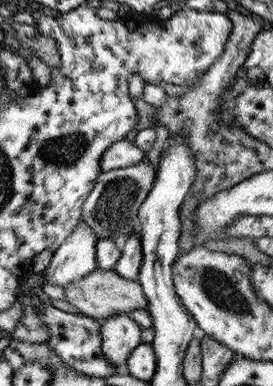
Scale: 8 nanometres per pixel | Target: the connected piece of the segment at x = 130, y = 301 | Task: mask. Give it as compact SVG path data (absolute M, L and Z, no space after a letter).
M93 270L90 274L70 281L66 287L62 288L64 300L76 307L80 312L94 317L95 319L106 320L116 313L129 313L135 309L146 309L148 302L144 297L144 292L138 280L130 280L120 277L120 274L112 270Z

